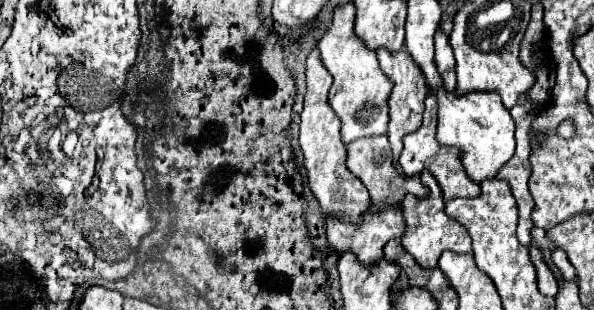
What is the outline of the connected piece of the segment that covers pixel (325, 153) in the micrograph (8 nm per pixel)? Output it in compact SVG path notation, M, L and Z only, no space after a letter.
M313 47L313 51L307 57L305 73L307 73L307 91L305 91L305 107L301 113L299 143L301 143L303 155L305 155L305 169L307 169L311 191L327 215L337 213L341 219L357 221L359 215L367 209L371 197L369 197L369 191L363 187L361 179L357 175L353 175L345 165L347 151L345 151L345 145L343 145L341 133L339 133L341 121L335 115L335 111L331 111L329 101L327 101L329 89L333 85L333 77L325 69L317 47Z

